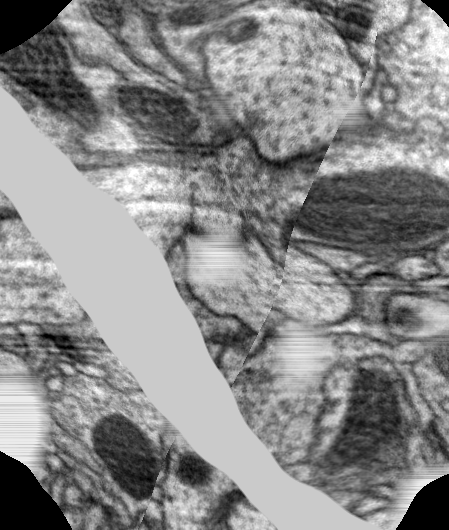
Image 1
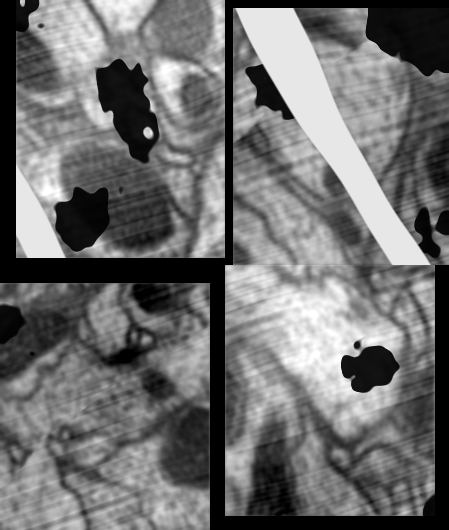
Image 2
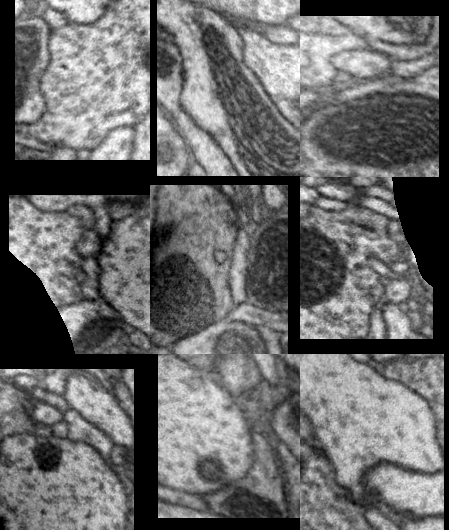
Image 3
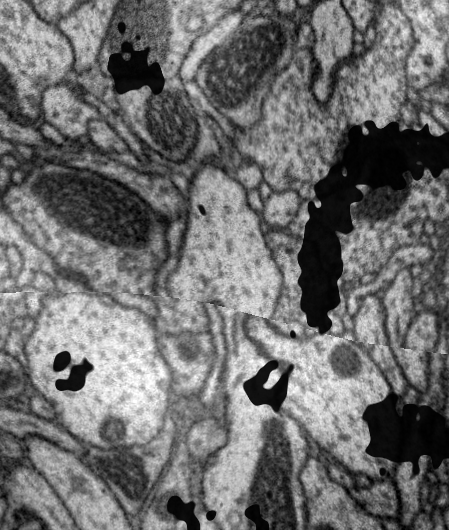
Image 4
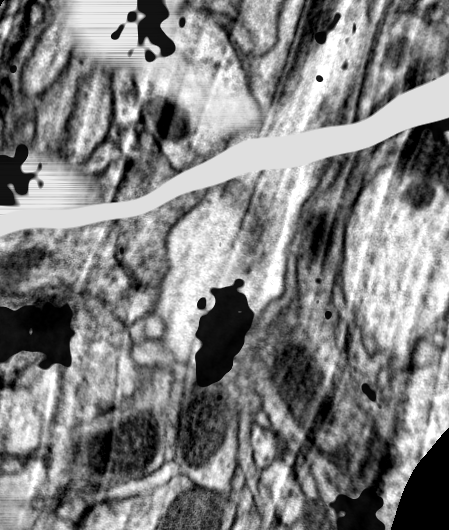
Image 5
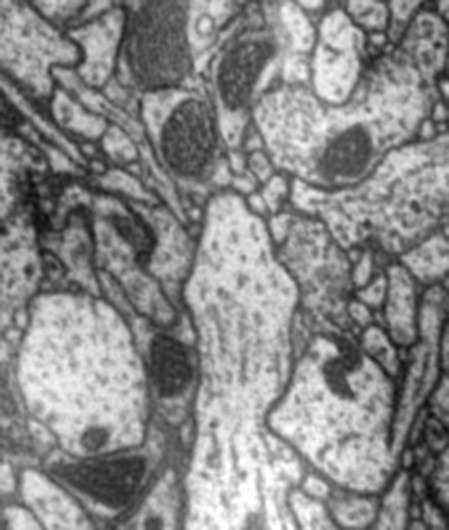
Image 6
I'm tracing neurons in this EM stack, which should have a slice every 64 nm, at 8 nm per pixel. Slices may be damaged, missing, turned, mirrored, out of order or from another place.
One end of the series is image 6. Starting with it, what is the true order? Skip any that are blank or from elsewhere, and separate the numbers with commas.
6, 5, 4, 3, 2, 1

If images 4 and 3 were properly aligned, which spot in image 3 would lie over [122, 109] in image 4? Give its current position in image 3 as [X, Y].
[357, 29]

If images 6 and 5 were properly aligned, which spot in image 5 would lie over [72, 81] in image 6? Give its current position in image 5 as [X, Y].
[272, 525]

